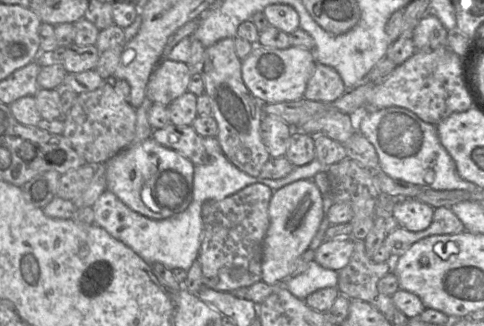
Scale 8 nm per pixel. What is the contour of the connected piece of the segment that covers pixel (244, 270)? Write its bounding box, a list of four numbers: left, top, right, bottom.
[198,183,274,291]

